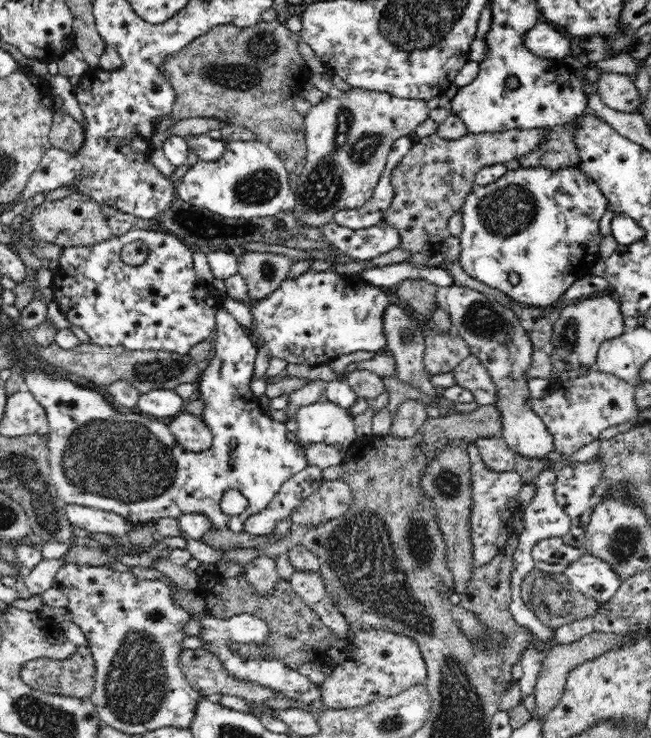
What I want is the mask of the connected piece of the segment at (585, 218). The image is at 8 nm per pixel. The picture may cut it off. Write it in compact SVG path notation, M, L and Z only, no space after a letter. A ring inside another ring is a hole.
M578 166L560 170L522 167L507 170L496 182L475 185L464 202L461 208L463 231L459 236L461 267L468 276L510 296L516 303L546 310L576 280L590 274L601 257L599 240L611 207L598 183L585 176ZM509 272L520 276L517 285L508 281Z

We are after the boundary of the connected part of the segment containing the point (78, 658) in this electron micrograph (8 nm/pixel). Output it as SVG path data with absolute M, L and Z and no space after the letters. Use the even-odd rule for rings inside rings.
M78 646L66 660L30 660L21 668L21 679L33 689L53 695L89 698L95 686L95 663L88 647Z

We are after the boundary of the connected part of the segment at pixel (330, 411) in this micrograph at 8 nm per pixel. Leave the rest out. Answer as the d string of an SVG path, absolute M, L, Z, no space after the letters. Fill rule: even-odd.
M328 400L320 403L304 406L296 412L296 436L298 443L305 448L307 444L324 442L328 444L343 444L344 448L349 447L358 437L356 435L356 424L354 417L347 408L340 407Z

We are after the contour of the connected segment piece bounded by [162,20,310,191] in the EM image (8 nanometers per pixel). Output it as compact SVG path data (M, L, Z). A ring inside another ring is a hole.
M263 20L258 22L258 24L253 24L252 27L248 28L238 28L234 25L218 25L213 27L211 31L199 38L196 38L189 46L186 46L183 50L180 50L176 55L170 56L163 65L162 74L168 80L168 83L172 85L174 91L176 92L175 104L173 110L170 114L175 120L184 120L186 118L192 117L202 117L202 118L218 118L224 123L232 123L240 126L244 126L251 130L258 141L263 142L271 148L272 151L283 160L284 168L287 169L289 176L289 185L291 190L296 190L297 181L301 176L301 172L305 166L305 155L306 155L306 144L305 144L305 117L300 115L300 112L296 112L294 108L294 100L298 94L302 92L304 85L309 80L310 72L308 69L308 64L305 64L304 58L300 55L298 51L298 40L301 40L298 34L288 30L287 26L280 21L275 20L272 22L264 22Z

